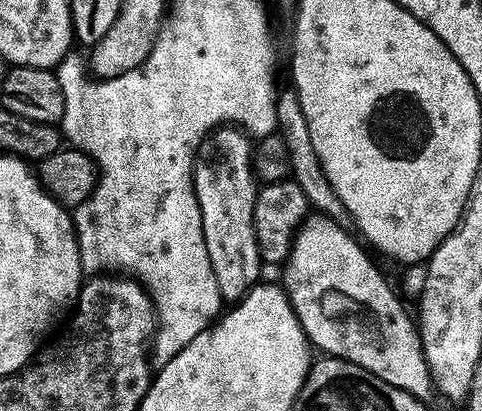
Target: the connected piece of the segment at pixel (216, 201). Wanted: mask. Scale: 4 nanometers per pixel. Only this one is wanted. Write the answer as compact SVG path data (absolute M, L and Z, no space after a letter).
M224 126L209 133L195 155L193 182L201 206L201 226L205 230L209 266L213 266L213 278L217 278L221 298L234 306L246 298L247 291L260 283L259 271L265 268L253 230L253 206L260 185L253 163L252 137L234 126Z

